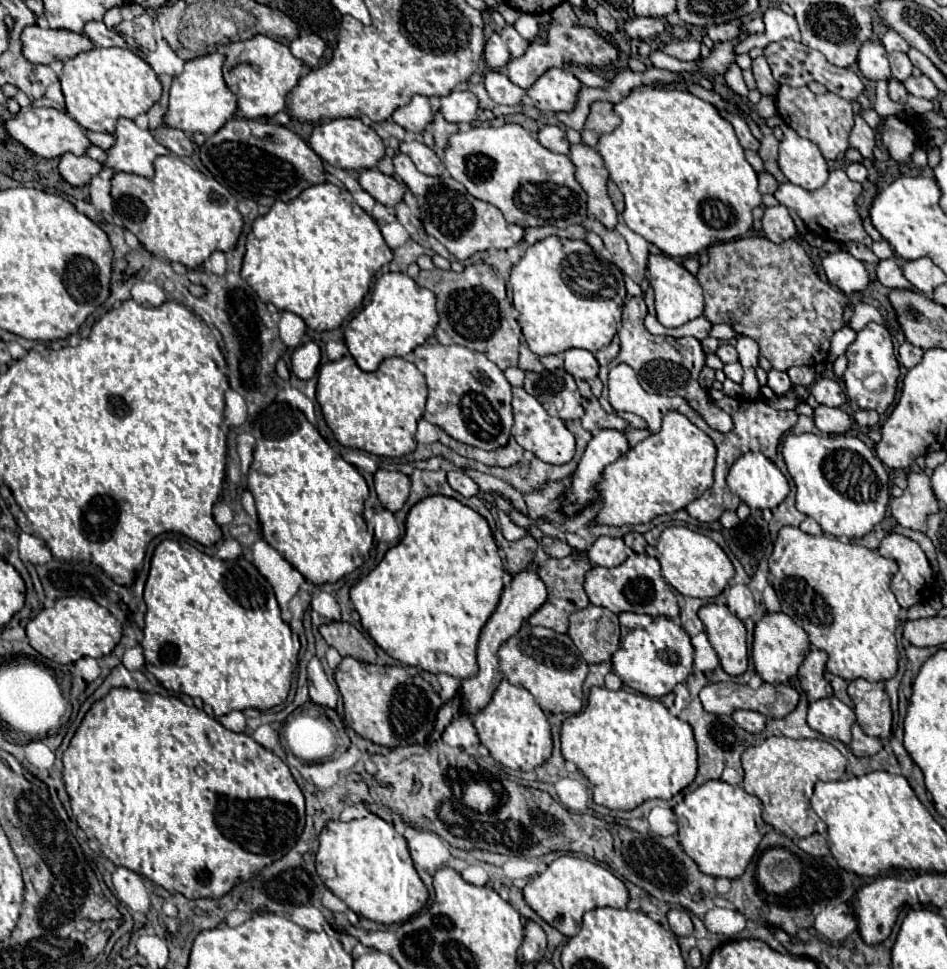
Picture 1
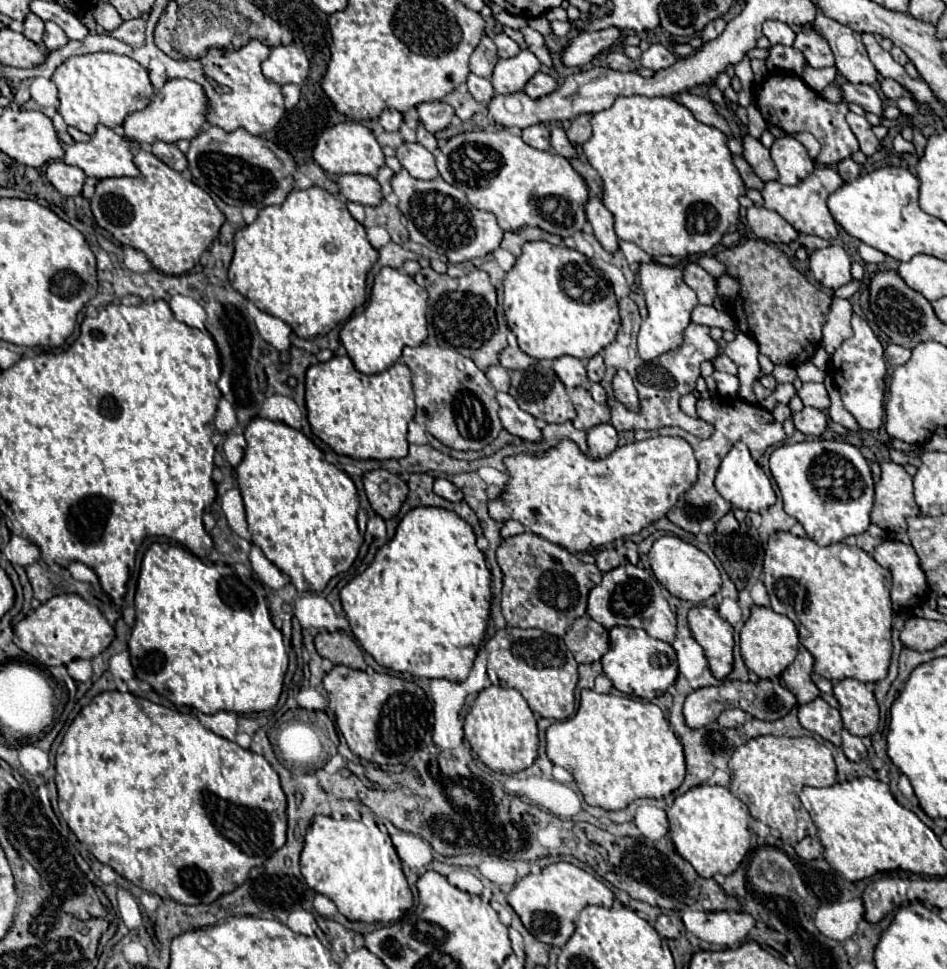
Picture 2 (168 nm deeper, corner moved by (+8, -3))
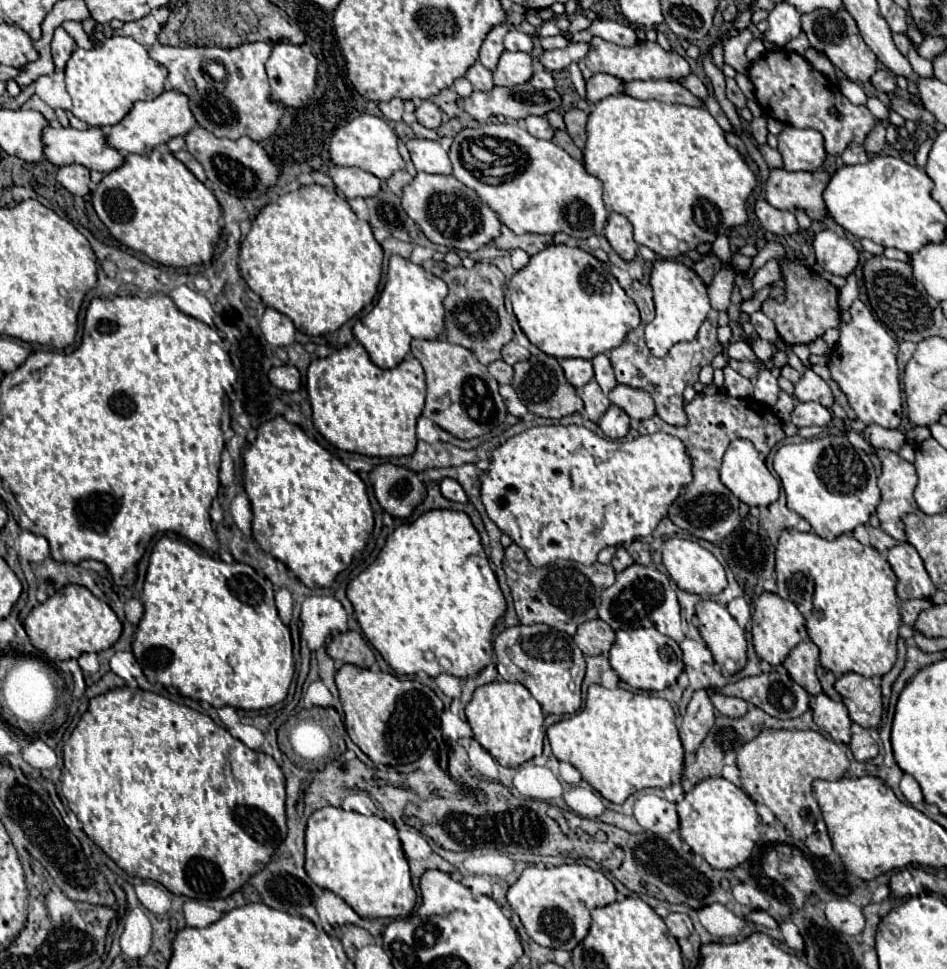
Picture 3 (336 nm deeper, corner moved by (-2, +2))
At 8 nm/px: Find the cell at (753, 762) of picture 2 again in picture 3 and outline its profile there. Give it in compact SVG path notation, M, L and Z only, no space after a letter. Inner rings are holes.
M762 730L738 752L742 790L754 802L766 804L784 828L798 840L806 840L812 832L826 831L822 812L810 790L812 782L816 778L840 780L848 766L850 762L838 744L814 730Z

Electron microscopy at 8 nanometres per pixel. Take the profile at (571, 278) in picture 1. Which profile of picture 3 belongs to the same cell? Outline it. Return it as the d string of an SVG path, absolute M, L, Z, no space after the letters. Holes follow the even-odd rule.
M550 244L544 250L536 252L534 256L530 256L528 266L524 266L512 276L510 288L512 288L512 308L522 332L536 348L554 358L592 360L596 354L610 352L612 348L620 346L624 336L640 324L636 304L626 296L618 280L612 276L610 266L578 246Z

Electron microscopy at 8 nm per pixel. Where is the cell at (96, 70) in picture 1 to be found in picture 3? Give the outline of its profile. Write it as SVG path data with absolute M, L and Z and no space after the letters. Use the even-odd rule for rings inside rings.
M118 36L104 40L98 48L76 48L66 64L66 88L72 98L72 114L88 126L114 126L136 100L154 100L164 92L166 68L154 62L146 48L134 38Z

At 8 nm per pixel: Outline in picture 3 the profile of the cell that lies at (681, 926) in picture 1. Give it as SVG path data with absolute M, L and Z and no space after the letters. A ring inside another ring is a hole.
M670 914L666 918L666 926L676 938L688 938L690 936L690 918L684 914Z

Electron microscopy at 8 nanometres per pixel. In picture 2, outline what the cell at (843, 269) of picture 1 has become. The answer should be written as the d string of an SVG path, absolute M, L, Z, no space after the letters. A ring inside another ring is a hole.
M828 245L810 253L810 271L814 279L828 287L838 289L850 283L850 257L840 245Z

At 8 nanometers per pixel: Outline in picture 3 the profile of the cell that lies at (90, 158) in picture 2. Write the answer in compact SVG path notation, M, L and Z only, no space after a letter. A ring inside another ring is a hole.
M46 128L44 130L44 156L48 162L56 166L66 166L66 164L82 164L88 170L98 170L102 174L108 174L120 164L124 164L124 156L116 152L116 148L108 148L108 140L104 140L102 128L88 128L84 132L76 128Z

